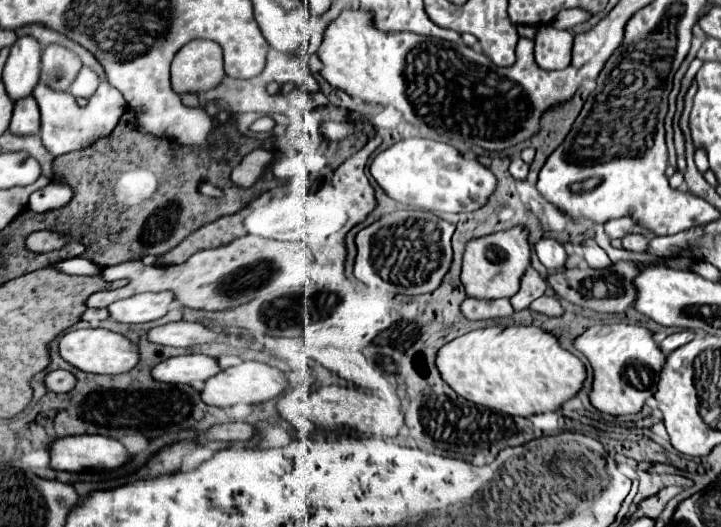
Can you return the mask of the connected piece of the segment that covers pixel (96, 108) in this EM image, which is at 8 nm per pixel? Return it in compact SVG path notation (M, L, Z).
M107 82L99 84L95 94L89 98L87 106L83 106L83 108L77 106L77 102L71 94L55 92L43 84L39 84L33 90L33 96L41 108L41 140L43 140L43 146L53 156L61 156L61 154L69 154L69 152L87 148L93 142L109 136L127 108L123 94L119 90L115 90L113 86L109 86Z

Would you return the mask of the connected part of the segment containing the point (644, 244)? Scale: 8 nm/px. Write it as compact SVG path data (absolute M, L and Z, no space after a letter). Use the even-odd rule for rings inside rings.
M631 234L627 238L623 238L623 246L631 252L639 252L639 254L645 254L649 250L649 240L645 236L639 236L639 234Z

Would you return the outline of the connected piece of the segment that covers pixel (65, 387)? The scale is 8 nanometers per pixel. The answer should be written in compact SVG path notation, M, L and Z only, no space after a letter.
M55 370L55 372L49 372L45 378L43 378L43 384L49 392L55 392L55 394L61 394L61 392L69 392L73 390L75 386L75 376L71 372L65 372L65 370Z

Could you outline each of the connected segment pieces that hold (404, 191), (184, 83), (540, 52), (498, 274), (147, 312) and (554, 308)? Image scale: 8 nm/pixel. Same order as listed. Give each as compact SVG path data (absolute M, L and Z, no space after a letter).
M409 138L393 144L375 156L369 172L393 200L429 212L477 210L487 202L497 182L495 176L477 160L465 160L453 146L429 138Z
M193 40L171 62L171 88L175 94L213 90L225 78L223 54L217 42Z
M539 26L535 42L535 64L543 70L563 70L571 62L573 34L553 26Z
M517 226L513 230L483 236L467 244L467 250L463 256L461 282L469 298L499 300L499 298L513 298L519 292L521 276L525 274L527 266L531 266L531 258L529 258L531 246L527 242L527 234L529 232L525 228Z
M157 292L157 294L137 294L119 302L113 302L109 310L109 318L115 322L125 324L141 324L151 322L167 314L169 306L173 304L171 292Z
M543 296L539 300L535 300L531 304L531 310L539 312L539 314L547 314L547 316L559 316L563 314L563 306L559 304L557 298L549 298L549 296Z

